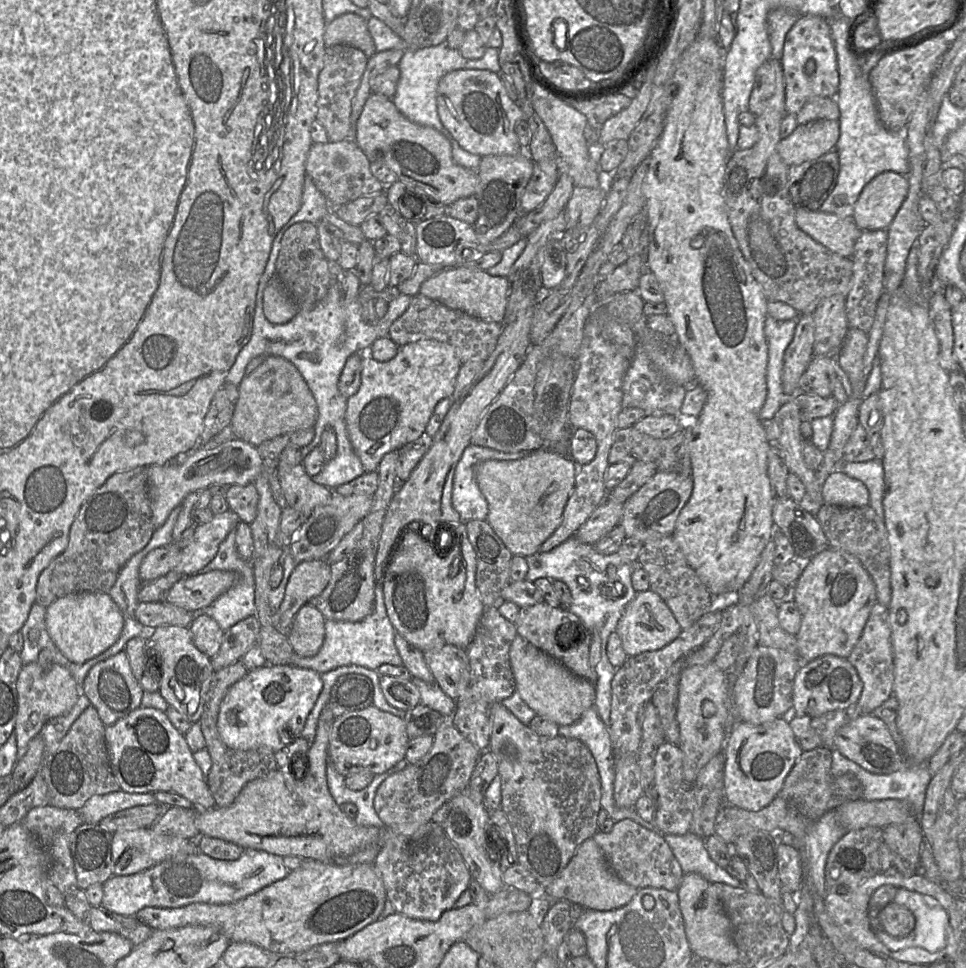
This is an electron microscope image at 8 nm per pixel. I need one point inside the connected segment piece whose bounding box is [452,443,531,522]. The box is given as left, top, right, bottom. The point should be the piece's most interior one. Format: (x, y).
(467, 499)

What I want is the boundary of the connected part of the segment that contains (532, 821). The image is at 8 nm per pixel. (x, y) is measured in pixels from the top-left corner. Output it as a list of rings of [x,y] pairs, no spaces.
[[[494,703],[490,708],[491,733],[488,750],[494,755],[497,761],[498,776],[501,781],[501,804],[500,808],[512,828],[515,838],[517,861],[524,866],[538,881],[541,887],[545,887],[555,880],[563,869],[567,866],[579,845],[585,840],[593,837],[598,831],[597,816],[601,809],[601,784],[595,759],[588,747],[578,739],[567,738],[557,735],[553,738],[540,736],[535,733],[528,725],[521,723],[502,703]]]

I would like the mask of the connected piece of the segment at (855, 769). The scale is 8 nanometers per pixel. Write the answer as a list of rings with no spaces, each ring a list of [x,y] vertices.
[[[832,749],[832,763],[831,775],[838,777],[846,773],[854,774],[862,784],[863,792],[861,799],[866,801],[896,799],[907,802],[913,811],[914,817],[921,816],[924,802],[926,798],[926,791],[933,775],[928,769],[928,762],[909,763],[905,758],[902,767],[890,774],[875,774],[871,773],[847,757],[843,756],[838,749]]]

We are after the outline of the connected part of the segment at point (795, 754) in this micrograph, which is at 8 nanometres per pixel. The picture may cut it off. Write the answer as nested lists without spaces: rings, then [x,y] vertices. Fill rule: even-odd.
[[[783,717],[760,725],[743,721],[735,723],[724,745],[725,804],[750,811],[767,806],[781,790],[802,752],[789,723]]]

